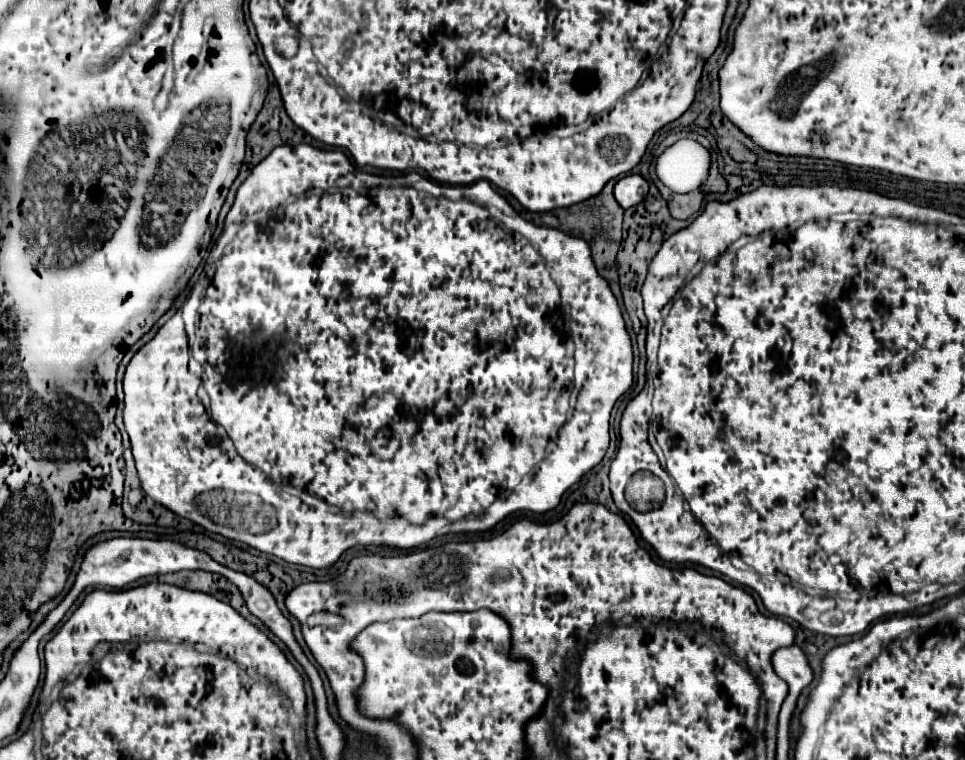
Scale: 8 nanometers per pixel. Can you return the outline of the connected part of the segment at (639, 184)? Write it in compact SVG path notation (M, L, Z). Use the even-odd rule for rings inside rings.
M625 175L615 185L615 199L623 209L639 205L649 193L649 183L641 175Z

